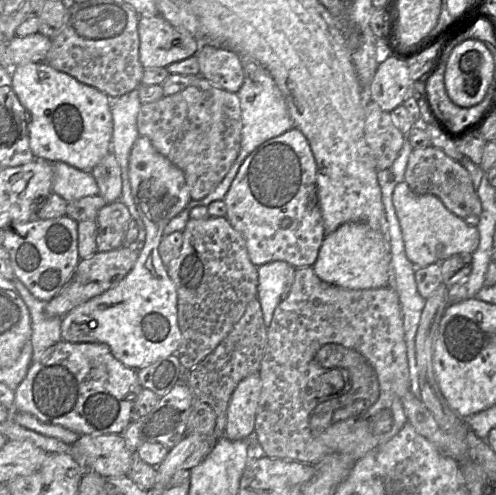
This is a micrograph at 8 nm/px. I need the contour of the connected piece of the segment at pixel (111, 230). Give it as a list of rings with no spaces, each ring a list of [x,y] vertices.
[[[122,201],[105,205],[98,212],[97,250],[107,252],[125,244],[125,236],[132,217]]]

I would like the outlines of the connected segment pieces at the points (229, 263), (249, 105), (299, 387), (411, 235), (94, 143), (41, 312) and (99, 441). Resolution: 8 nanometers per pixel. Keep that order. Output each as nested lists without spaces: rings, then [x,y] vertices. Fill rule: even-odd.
[[[226,217],[190,218],[182,233],[180,254],[169,263],[167,270],[178,294],[178,324],[182,339],[176,354],[182,368],[190,371],[215,350],[241,318],[247,305],[257,297],[258,273],[248,257],[244,238]]]
[[[259,66],[258,70],[253,75],[253,78],[245,78],[242,86],[236,94],[240,100],[242,118],[242,134],[239,154],[225,177],[216,188],[201,200],[191,199],[185,207],[187,209],[193,209],[196,206],[208,207],[213,201],[223,200],[232,181],[236,177],[240,166],[247,156],[264,142],[277,137],[294,127],[286,101],[281,91],[263,66]]]
[[[301,267],[294,271],[293,283],[286,296],[276,307],[273,318],[267,328],[267,343],[260,364],[259,375],[262,382],[261,395],[257,407],[254,436],[261,447],[262,455],[269,458],[293,460],[301,463],[316,464],[331,453],[342,453],[359,460],[369,451],[381,446],[391,439],[407,423],[401,397],[411,389],[411,380],[407,362],[407,348],[402,319],[402,309],[397,292],[390,287],[377,289],[344,289],[320,280],[312,267]],[[332,370],[341,373],[343,388],[334,395],[315,396],[316,379]]]
[[[403,181],[396,185],[392,195],[399,220],[407,258],[416,268],[441,263],[460,253],[473,253],[480,241],[477,226],[472,226],[449,211],[442,201],[431,194],[420,195]]]
[[[46,62],[14,66],[12,88],[30,115],[29,145],[35,159],[64,162],[85,172],[92,172],[111,152],[112,99],[102,91],[54,69]]]
[[[15,278],[12,282],[30,312],[32,325],[32,363],[34,363],[41,359],[49,347],[62,340],[62,317],[48,316],[45,312],[45,302],[35,298],[18,278]]]
[[[121,434],[80,435],[70,454],[87,471],[104,477],[127,476],[134,459]]]

